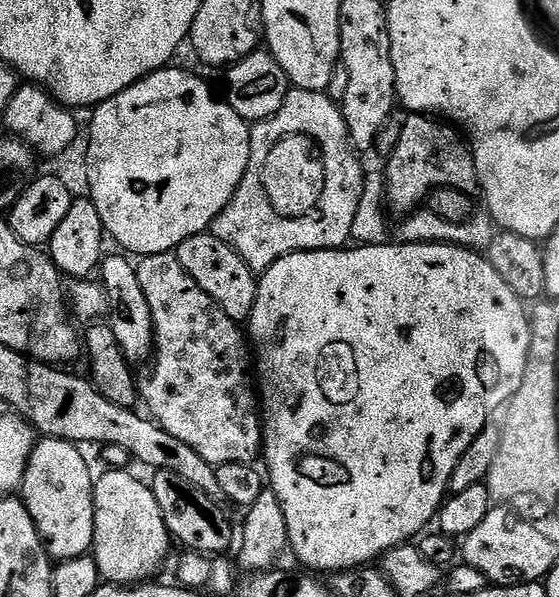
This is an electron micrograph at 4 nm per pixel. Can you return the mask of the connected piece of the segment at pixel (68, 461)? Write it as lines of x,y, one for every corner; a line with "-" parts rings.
49,436
35,441
26,475
22,478
20,497
42,537
51,559
67,562
87,557
94,548
94,483
90,466
72,442

